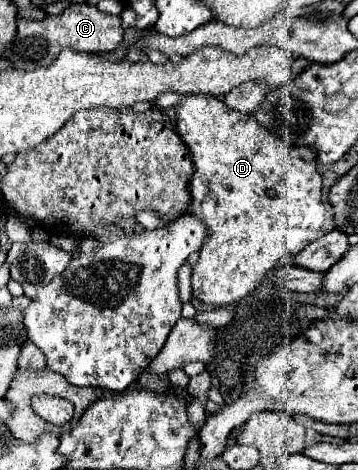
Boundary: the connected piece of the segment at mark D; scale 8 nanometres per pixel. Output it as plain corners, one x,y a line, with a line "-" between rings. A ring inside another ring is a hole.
190,94
186,99
182,99
178,105
174,106
177,114
176,129
180,133
180,137
184,139
192,161
194,161
194,175
190,181
190,195
192,201
188,205
188,213
196,215
198,219
202,219
208,225
208,239
204,241
204,247
200,251
200,259
198,263
192,267
192,291
194,295
208,303
208,305
230,305
234,301
240,301
242,297
246,297
250,291
254,291
262,277
272,271
288,253
298,253
300,249
304,249
304,245
310,245
316,237
322,237
324,233
328,233
328,209
326,205
320,201
320,191
322,191
322,175
318,173
318,165
316,165
316,151
310,147
298,147
298,145
290,145
288,141
284,141
280,135
268,131
266,127
262,127
252,115
248,113
240,113
230,109
222,99
218,99
214,95
209,94

